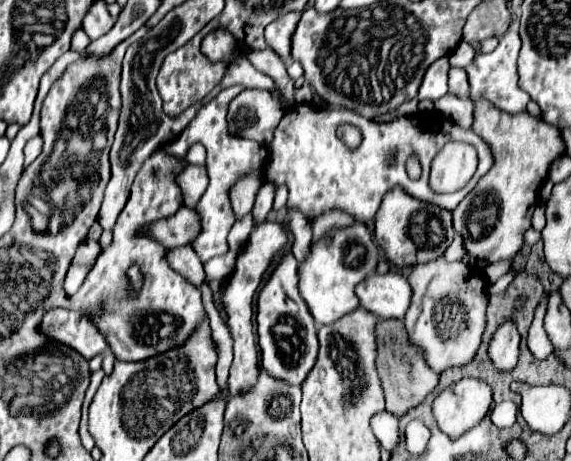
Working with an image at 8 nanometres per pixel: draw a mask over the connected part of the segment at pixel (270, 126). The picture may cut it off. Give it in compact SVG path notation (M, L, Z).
M244 90L228 106L228 130L234 136L270 142L284 112L268 90Z

